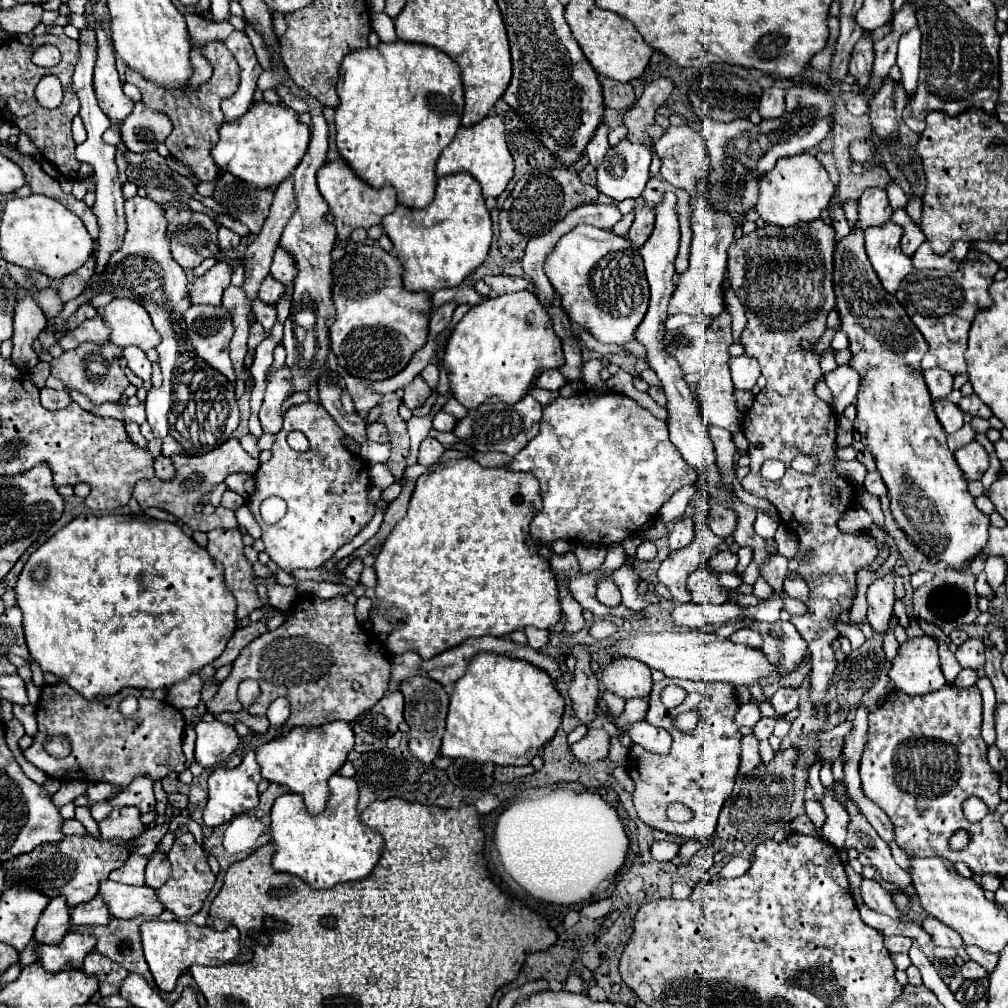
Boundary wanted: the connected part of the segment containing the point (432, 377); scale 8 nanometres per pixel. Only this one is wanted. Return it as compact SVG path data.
M429 364L425 366L425 370L421 372L423 380L427 382L427 386L431 388L431 394L437 394L437 384L439 384L439 370L435 364Z

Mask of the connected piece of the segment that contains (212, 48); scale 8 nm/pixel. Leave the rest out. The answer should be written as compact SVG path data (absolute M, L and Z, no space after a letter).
M219 40L203 44L201 54L213 66L213 76L211 76L209 82L205 82L197 90L189 88L189 84L185 84L183 90L165 90L163 86L153 86L153 82L145 82L145 78L141 78L141 74L137 74L137 70L127 70L125 80L135 84L141 90L142 102L145 106L167 114L169 120L173 122L173 132L165 140L171 156L181 160L189 168L193 168L195 176L199 180L207 182L207 180L215 180L215 176L219 174L219 168L211 158L211 148L219 140L217 128L225 122L219 104L221 104L223 98L229 98L237 90L237 86L239 86L239 66L237 66L233 54Z

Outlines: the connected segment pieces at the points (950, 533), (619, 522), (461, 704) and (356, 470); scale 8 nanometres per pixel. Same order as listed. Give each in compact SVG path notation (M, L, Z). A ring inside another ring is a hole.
M851 232L851 236L835 246L833 284L837 294L837 310L841 316L841 330L847 332L849 348L853 352L849 366L853 366L861 376L855 426L861 434L861 442L873 454L885 486L889 488L891 514L899 530L909 536L915 546L929 558L945 562L951 570L963 570L965 564L979 556L985 548L985 542L989 540L987 528L991 522L989 516L975 506L975 498L967 490L967 480L947 446L945 430L941 430L941 424L933 414L933 400L921 372L921 358L927 352L927 342L909 320L905 308L897 302L897 298L883 290L863 246L859 246L859 250L851 246L853 240L855 232Z
M585 390L589 394L575 394L575 396L559 396L555 402L551 402L549 406L543 408L543 418L541 418L541 430L539 434L515 456L515 460L509 464L511 470L519 470L519 472L533 472L535 478L541 482L541 494L543 494L543 508L535 514L533 522L531 522L531 538L537 538L539 542L551 544L553 540L571 540L571 542L595 542L595 544L603 544L603 546L611 546L615 542L621 542L629 536L633 536L641 526L653 522L661 510L661 506L683 486L689 486L693 482L697 482L697 472L681 458L679 450L671 444L669 440L669 432L667 432L667 422L655 418L647 408L639 406L633 398L625 396L625 394L617 394L617 392L593 392L593 390Z
M477 654L471 660L465 676L455 682L455 690L451 694L447 728L441 744L441 754L447 758L467 758L473 762L493 762L493 764L529 764L539 748L553 738L563 718L565 702L555 688L551 676L547 676L541 668L529 666L529 662L521 662L517 658L503 658L501 654Z
M313 402L289 408L283 430L275 438L273 458L263 462L255 474L257 488L249 498L249 508L263 528L265 552L279 568L285 572L319 568L343 544L351 542L375 514L375 504L369 500L367 462L343 446L345 432L323 406ZM291 430L301 430L313 448L307 452L293 450L287 444ZM269 496L281 496L287 502L287 514L275 524L265 524L259 514L259 504Z

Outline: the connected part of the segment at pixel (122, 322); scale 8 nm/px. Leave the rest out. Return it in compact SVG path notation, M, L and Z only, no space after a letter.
M115 298L101 310L101 316L111 326L111 340L117 346L139 346L147 352L161 342L147 310L131 298Z

